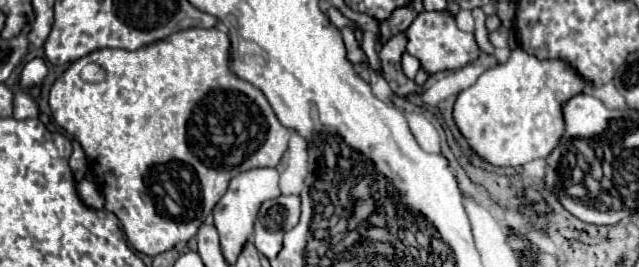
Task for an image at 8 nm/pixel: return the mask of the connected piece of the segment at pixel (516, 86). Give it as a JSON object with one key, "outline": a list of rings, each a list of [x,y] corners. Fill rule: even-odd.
{"outline":[[[515,47],[509,59],[487,69],[455,101],[455,123],[477,155],[497,167],[525,165],[537,157],[547,157],[565,133],[565,101],[585,93],[591,87],[585,77],[561,59],[537,59]]]}

